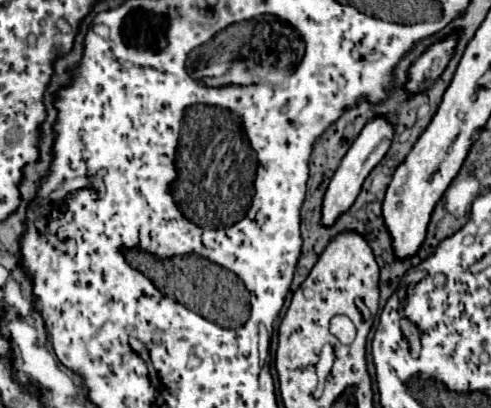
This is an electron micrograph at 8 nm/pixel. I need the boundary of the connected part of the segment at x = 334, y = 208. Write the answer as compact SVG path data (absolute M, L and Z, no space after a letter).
M377 116L377 118L373 118L371 122L365 124L365 128L357 136L357 140L349 146L349 152L345 154L341 166L337 168L337 172L335 172L329 188L327 188L327 194L325 194L325 200L323 200L323 218L321 218L323 224L331 226L339 218L339 214L343 214L351 208L351 204L355 202L355 198L361 190L363 180L383 160L383 156L387 154L387 150L391 146L391 140L393 140L393 126L387 122L387 118Z

